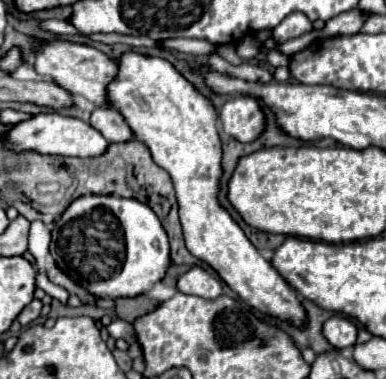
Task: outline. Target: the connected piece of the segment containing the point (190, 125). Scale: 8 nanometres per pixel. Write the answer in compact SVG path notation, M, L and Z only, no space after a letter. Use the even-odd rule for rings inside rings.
M127 51L119 55L115 63L119 71L107 85L109 107L125 117L133 137L143 141L149 147L153 161L171 175L189 253L211 265L249 307L305 329L307 313L297 299L297 293L253 247L229 211L219 205L223 151L217 131L219 113L211 99L201 95L167 59Z

